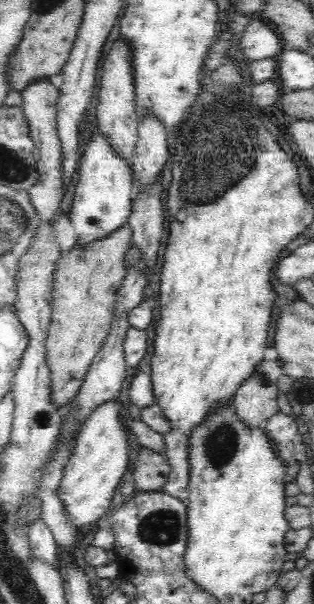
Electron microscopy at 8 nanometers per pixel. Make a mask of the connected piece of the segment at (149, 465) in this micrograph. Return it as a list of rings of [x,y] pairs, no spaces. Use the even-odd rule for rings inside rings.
[[[141,445],[136,452],[136,462],[132,468],[136,492],[160,490],[168,471],[169,468],[160,452]]]

